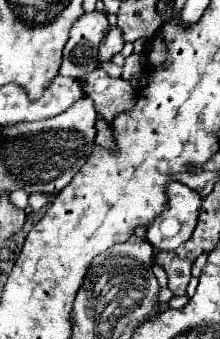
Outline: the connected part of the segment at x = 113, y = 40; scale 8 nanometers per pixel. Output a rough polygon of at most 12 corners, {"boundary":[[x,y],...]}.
{"boundary":[[110,28],[98,48],[98,62],[108,62],[122,48],[120,28]]}

